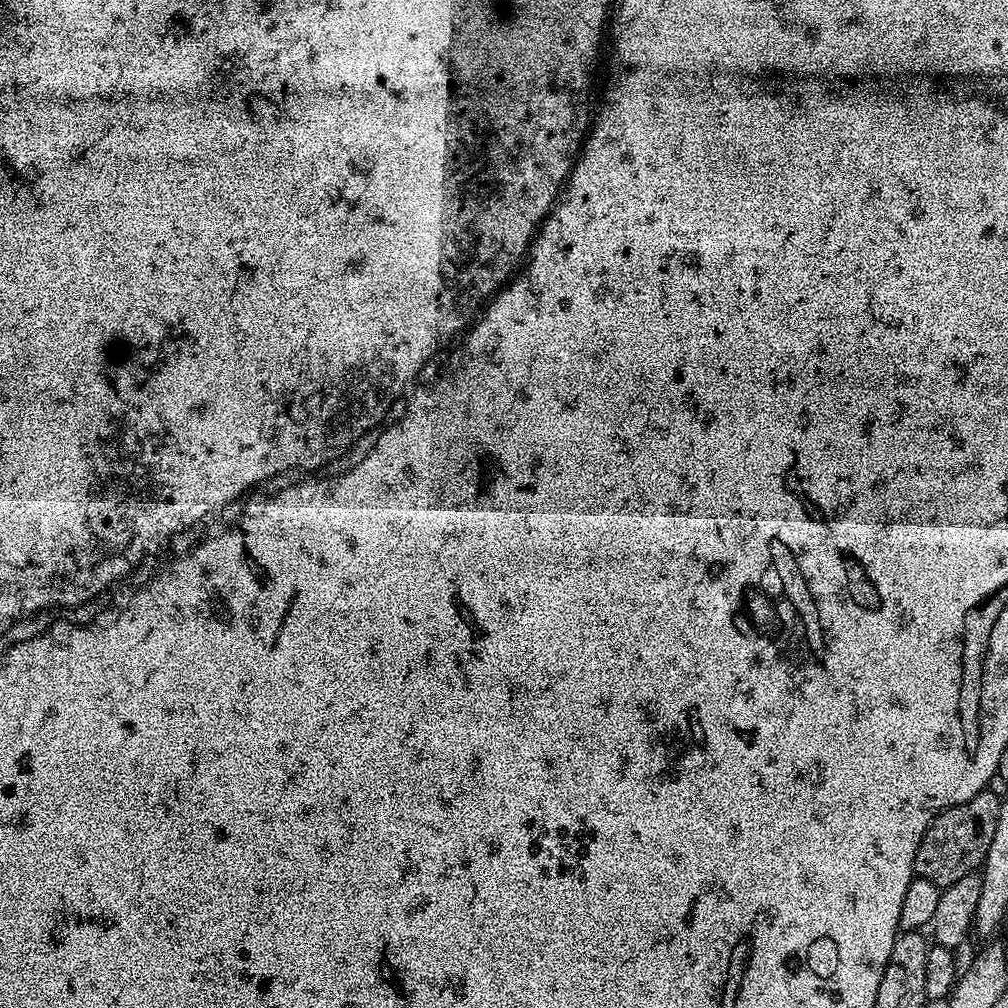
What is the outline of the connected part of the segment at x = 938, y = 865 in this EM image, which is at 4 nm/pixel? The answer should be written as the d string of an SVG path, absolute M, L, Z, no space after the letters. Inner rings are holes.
M985 790L974 798L970 798L970 802L962 802L937 816L935 822L926 830L926 834L918 846L918 854L914 858L914 866L912 867L913 873L917 877L936 883L941 890L958 882L958 878L973 875L983 864L987 851L990 849L990 842L993 841L994 830L997 829L1000 801L1001 797Z

